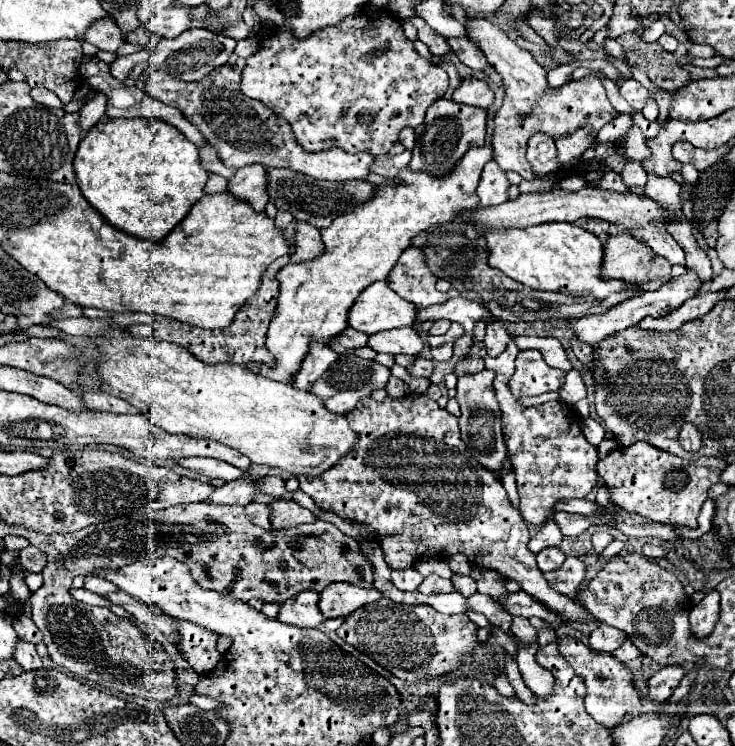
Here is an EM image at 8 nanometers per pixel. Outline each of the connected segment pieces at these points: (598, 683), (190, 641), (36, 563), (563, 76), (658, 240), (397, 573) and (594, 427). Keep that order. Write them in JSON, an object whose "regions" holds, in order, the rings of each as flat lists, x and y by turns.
{"regions":[[[560,637,558,641,558,651,564,655,564,659,572,665,572,669,584,679,586,683,586,711,604,727,612,727,612,725,618,725,624,721,626,715,630,715,634,709,640,709,642,707,642,697,632,681,632,673,630,669,620,663,614,655,608,655,608,653,600,653,600,651,594,651,590,649,588,645,584,645,582,641,578,641,576,637]],[[180,621,178,649,182,651,182,655,188,659,190,667,196,673,204,675,212,671,220,661,220,655,216,651,216,641,218,641,218,635,208,633,208,629,200,629,198,625]],[[28,545,20,551,20,563,26,571,32,571,32,573,40,573,42,565,44,565,44,553,40,553,34,545]],[[574,61,574,63,568,63,568,65,558,65,558,67,554,67,554,69,548,71,548,81,552,83,552,87,556,87,556,85,564,85,566,79,568,79,568,75,570,75,576,67,580,67,580,65,586,65,586,63]],[[648,227,648,229,634,229,632,231,634,237,642,239,648,247,652,247,658,255,666,257,670,265,686,265,686,257,684,251,680,249,680,245,672,239,670,233,660,233,656,227]],[[414,567,394,569,394,571,392,571,392,583,394,583,400,591,416,591,422,581,424,581,424,577,422,577]],[[584,419,584,435,586,435,586,439,588,439,590,443,600,445,600,443,604,441,604,427,602,427,600,423,596,423,594,419,592,419,592,421]]]}

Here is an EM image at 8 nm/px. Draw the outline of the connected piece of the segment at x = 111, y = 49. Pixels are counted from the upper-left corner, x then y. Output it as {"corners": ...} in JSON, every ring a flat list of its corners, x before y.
{"corners":[[96,21,96,25,92,25,92,29,88,29,88,37,84,37,88,43,96,45,100,51,108,51,108,53,118,53,118,49,126,43,122,39,122,31,118,29,118,25,112,25,110,21]]}

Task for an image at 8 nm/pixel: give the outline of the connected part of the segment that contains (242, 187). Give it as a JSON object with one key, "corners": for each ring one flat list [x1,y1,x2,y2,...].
{"corners":[[246,165,236,171,236,175,228,181,228,189,236,193,236,197,248,201,256,211,264,209,268,203,268,169,264,165]]}

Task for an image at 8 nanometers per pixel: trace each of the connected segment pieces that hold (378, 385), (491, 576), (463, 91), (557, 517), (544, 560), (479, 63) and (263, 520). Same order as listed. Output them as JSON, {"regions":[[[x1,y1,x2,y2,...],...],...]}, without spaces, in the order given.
{"regions":[[[340,357,330,369,328,373,324,373,324,377,320,377,320,381,316,381,316,385,310,389,310,393,316,393,328,411,332,413,350,413,352,409,356,409,356,403,362,397,370,397,372,391,376,389,384,389,388,385,390,379,390,369,384,365,378,365,374,359,362,359,362,357]],[[484,571,482,579,478,581,478,593,490,595,490,597,508,597,510,593,500,581,500,575,496,571]],[[466,79,454,91,452,99,458,101,458,103,488,109,492,105,492,101,494,101,494,93,492,93,492,89,490,89,490,85,486,81,482,81,482,79]],[[558,511,552,517,556,521,556,525,560,527,560,531,566,537,574,537,584,533,590,525,598,525,602,521,596,521,596,517,584,517,584,515,574,515,574,513,566,513,566,511]],[[544,549,544,551,540,551,536,555,536,563,542,569,542,573,560,569,560,565,564,563,564,559,566,559,566,555,560,549]],[[460,37,460,39,446,39,446,41,448,41,448,45,452,47,452,51,458,53,460,61,462,61,466,67,470,67,470,69,474,69,474,71,486,71,486,69,492,67,492,65,486,61,484,53,482,53,480,49,476,49,476,45,472,45,472,41,468,41,468,39,464,39,464,37]],[[248,503,244,509,246,509,252,523,256,523,256,525,260,525,264,529,272,527,270,525,270,507,268,505,264,505,264,503]]]}

